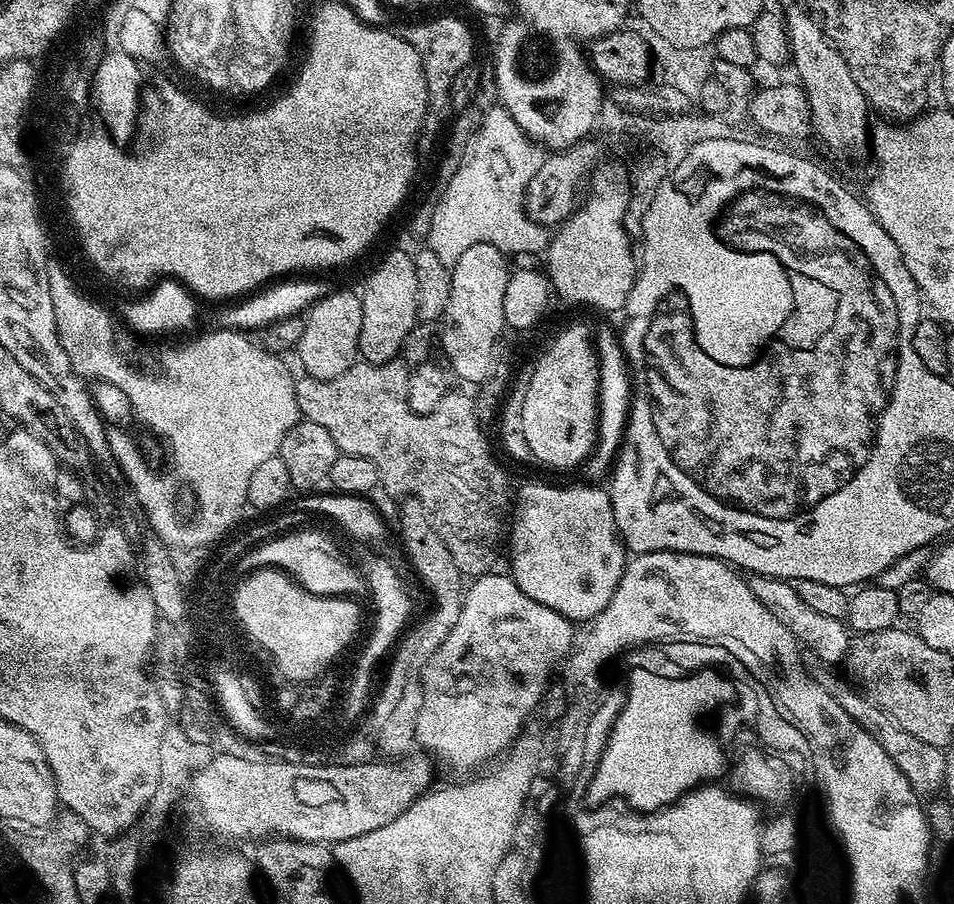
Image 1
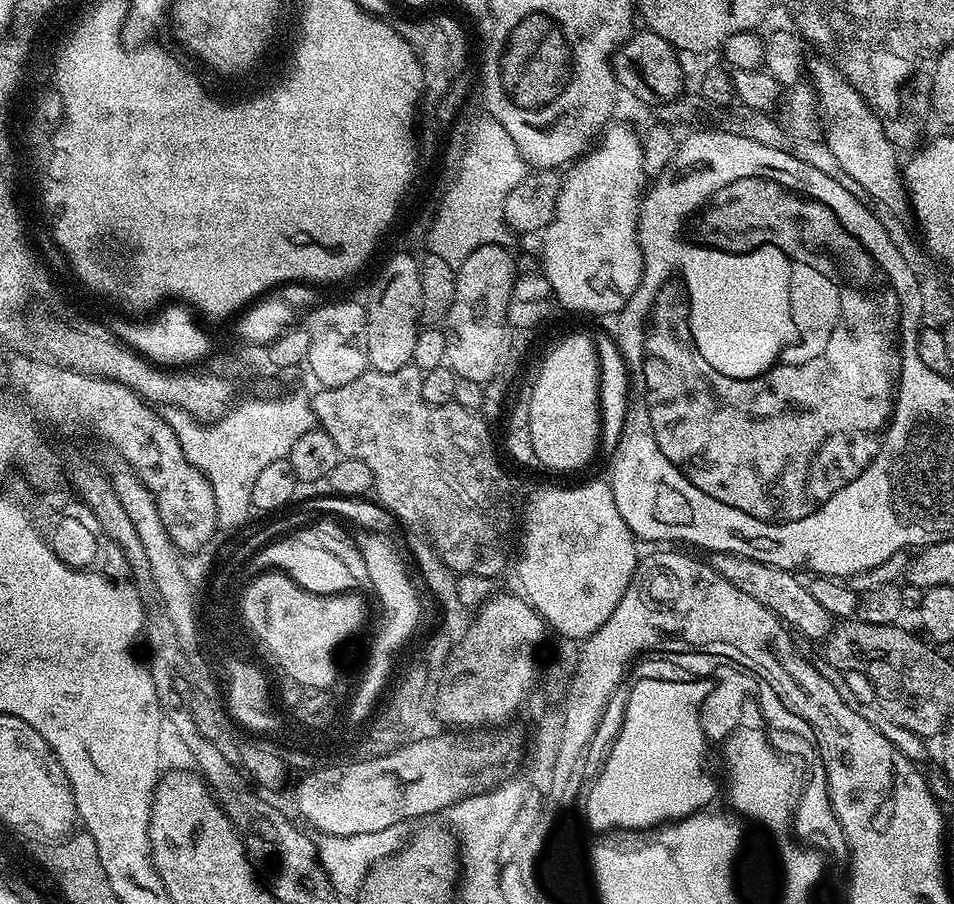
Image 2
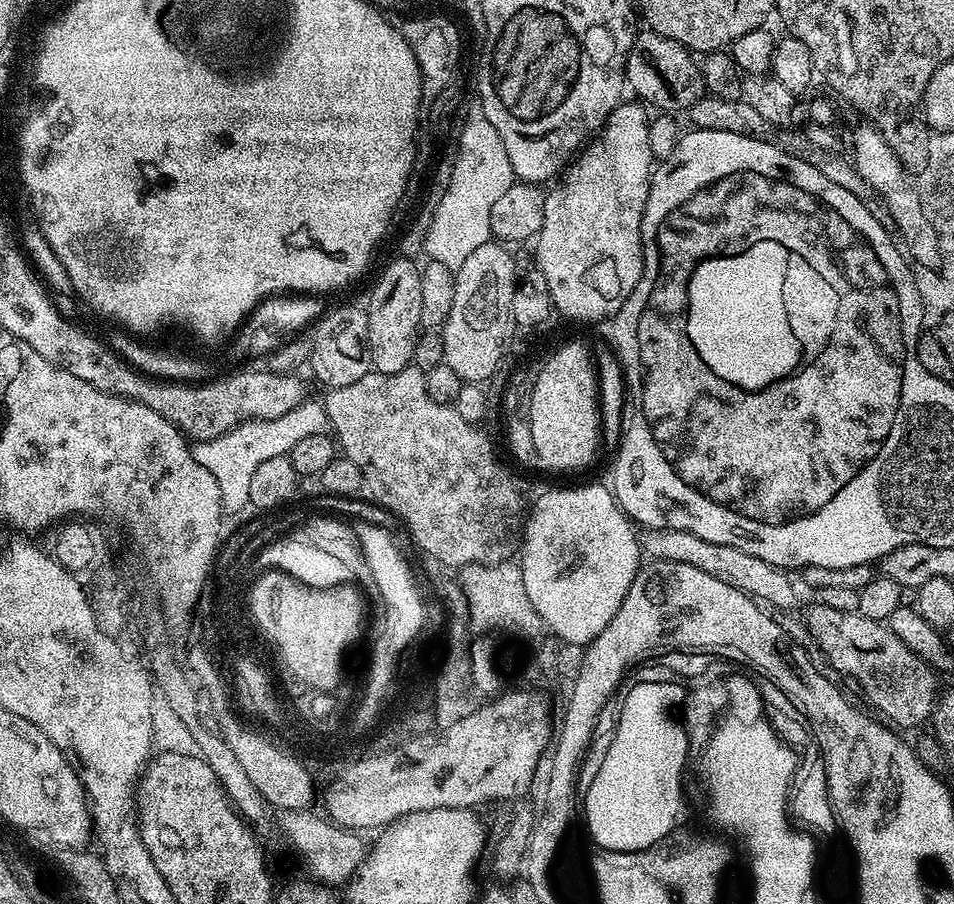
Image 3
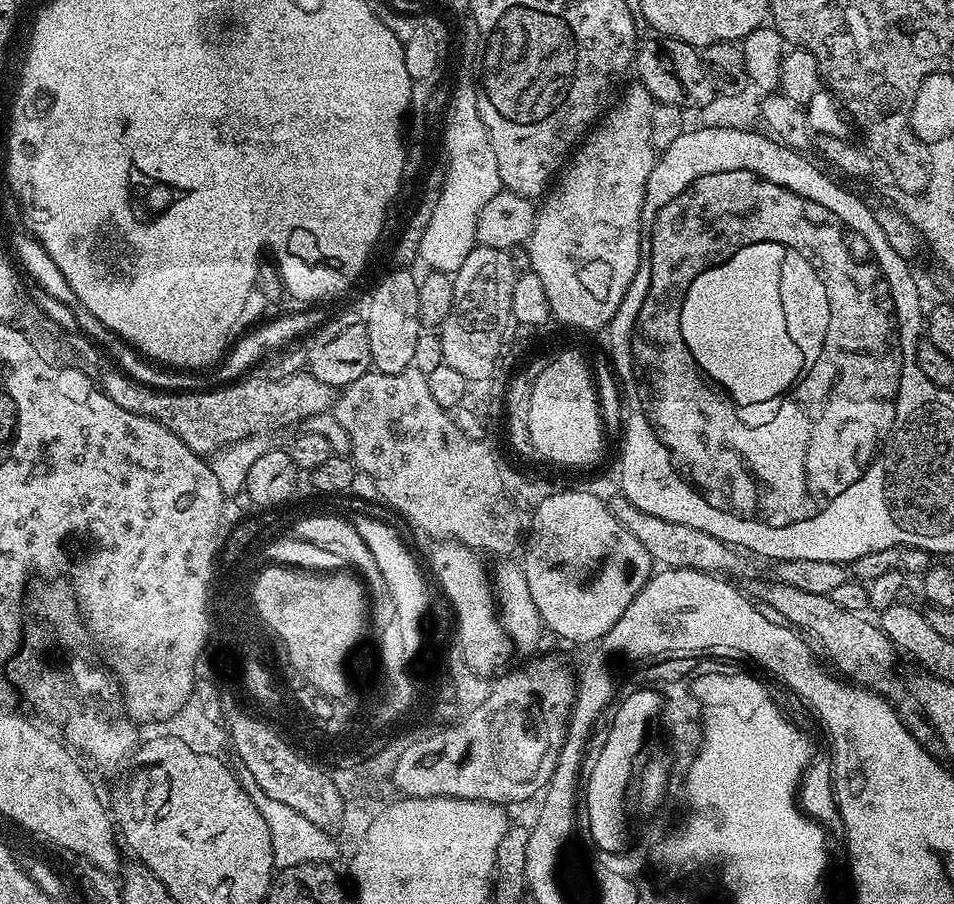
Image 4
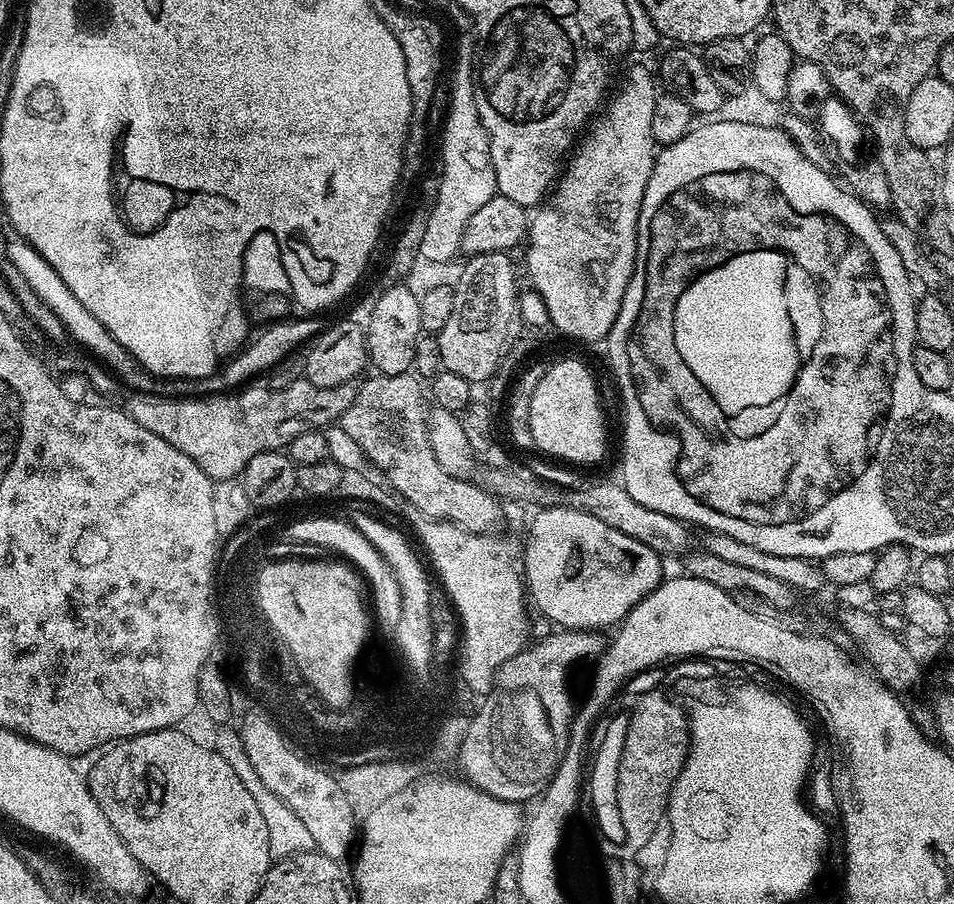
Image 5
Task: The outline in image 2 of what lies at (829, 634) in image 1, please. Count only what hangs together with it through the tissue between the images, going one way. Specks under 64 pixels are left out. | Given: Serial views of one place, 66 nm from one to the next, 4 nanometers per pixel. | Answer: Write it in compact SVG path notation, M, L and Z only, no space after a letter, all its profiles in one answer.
M725 552L711 553L706 562L715 572L722 574L722 578L730 582L730 586L738 586L738 590L754 598L754 602L762 602L762 606L773 612L793 633L801 632L808 640L823 641L832 631L834 617L812 597L807 583L803 579L800 581L795 571Z

